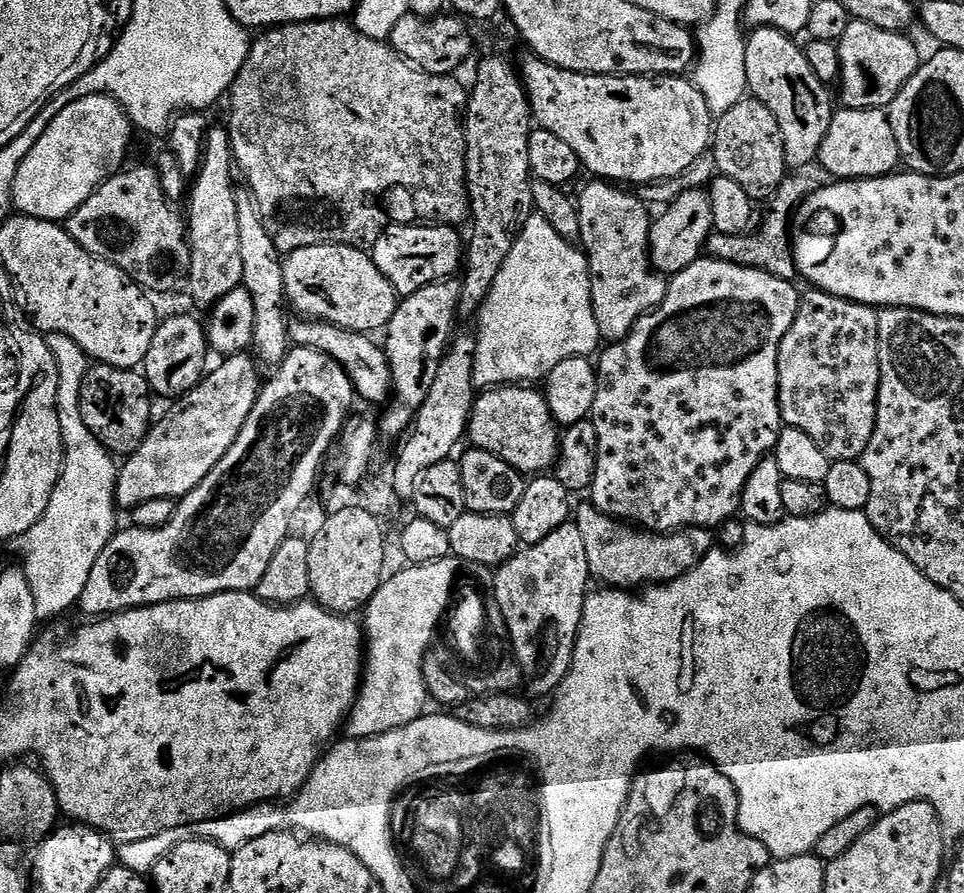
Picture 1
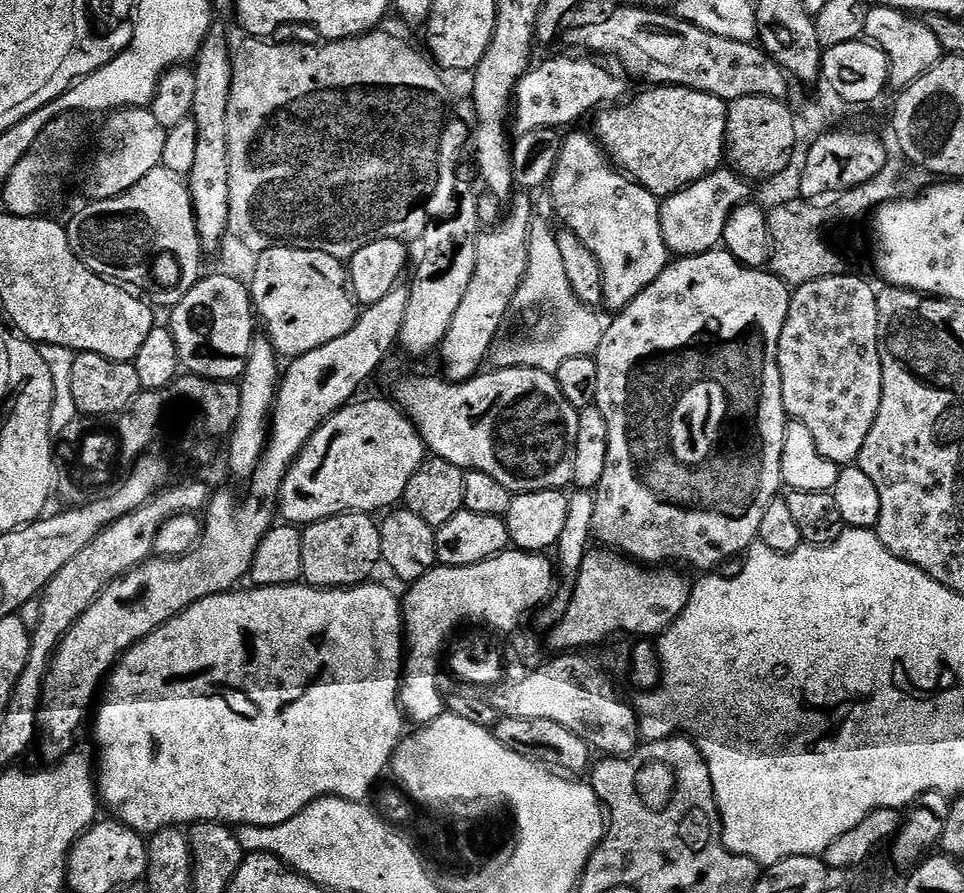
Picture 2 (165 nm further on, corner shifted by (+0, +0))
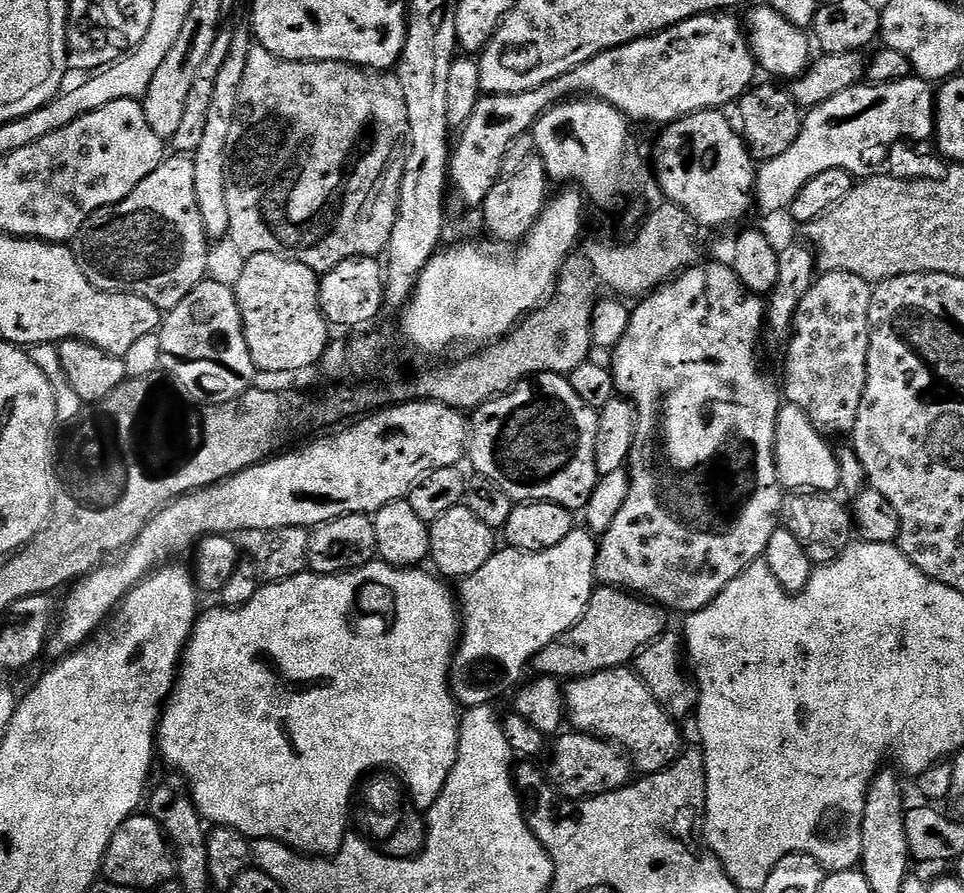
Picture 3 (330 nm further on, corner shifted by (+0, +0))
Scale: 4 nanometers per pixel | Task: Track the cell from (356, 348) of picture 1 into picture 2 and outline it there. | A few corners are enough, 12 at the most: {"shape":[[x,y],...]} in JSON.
{"shape":[[555,375],[408,376],[427,451],[512,493],[567,489],[580,409]]}

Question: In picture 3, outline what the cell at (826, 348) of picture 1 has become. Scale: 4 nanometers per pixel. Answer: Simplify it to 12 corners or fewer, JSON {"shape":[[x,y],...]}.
{"shape":[[817,275],[798,302],[782,396],[851,433],[873,285]]}

